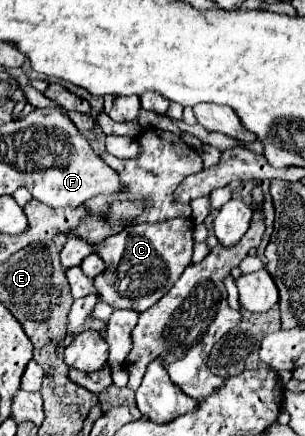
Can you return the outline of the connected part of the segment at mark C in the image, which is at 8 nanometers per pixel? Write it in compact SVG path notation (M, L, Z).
M178 217L164 223L130 225L100 241L94 249L96 255L106 263L106 269L94 277L98 299L114 309L132 309L136 313L152 307L192 263L192 231L192 219Z

